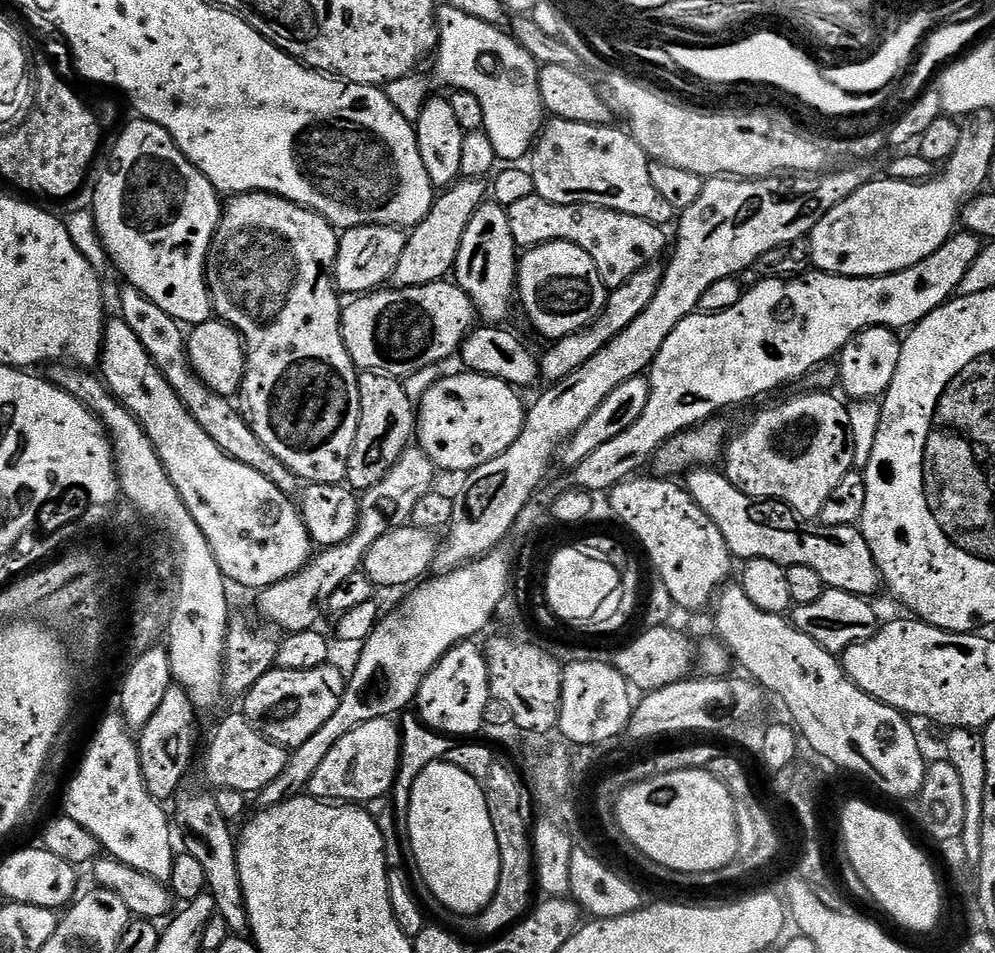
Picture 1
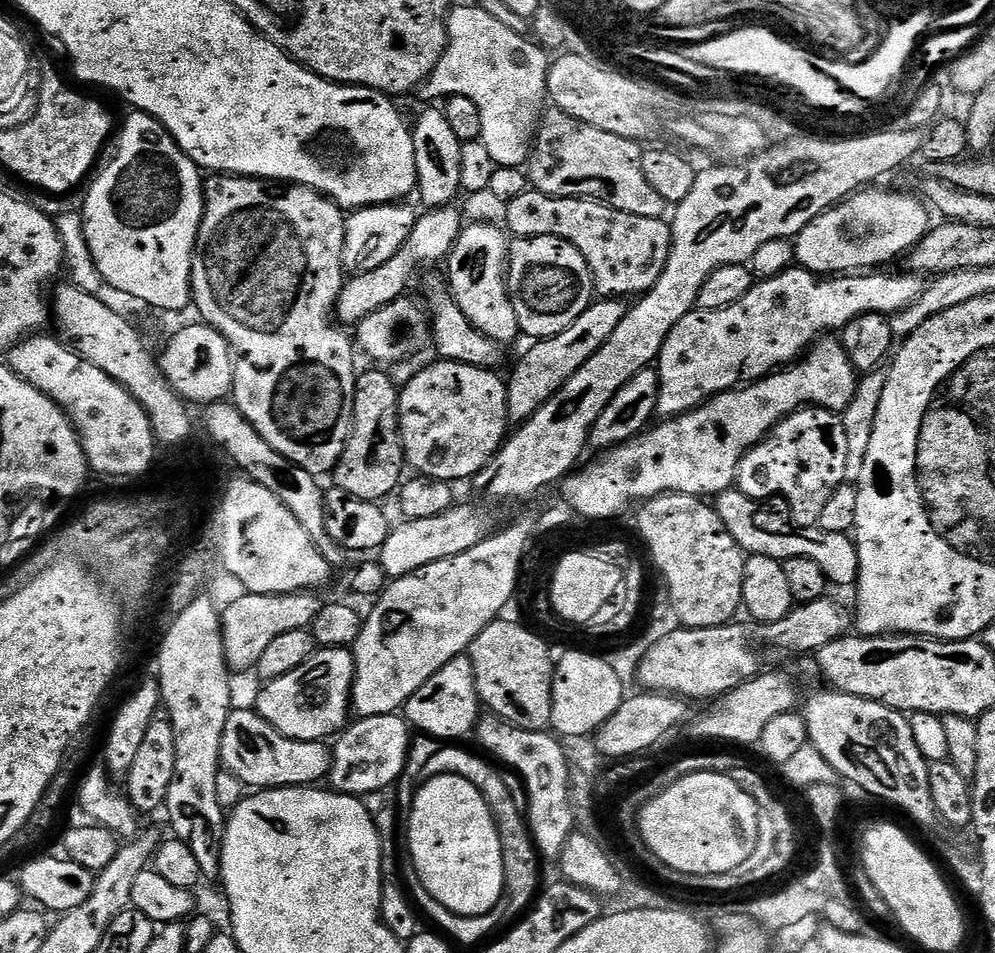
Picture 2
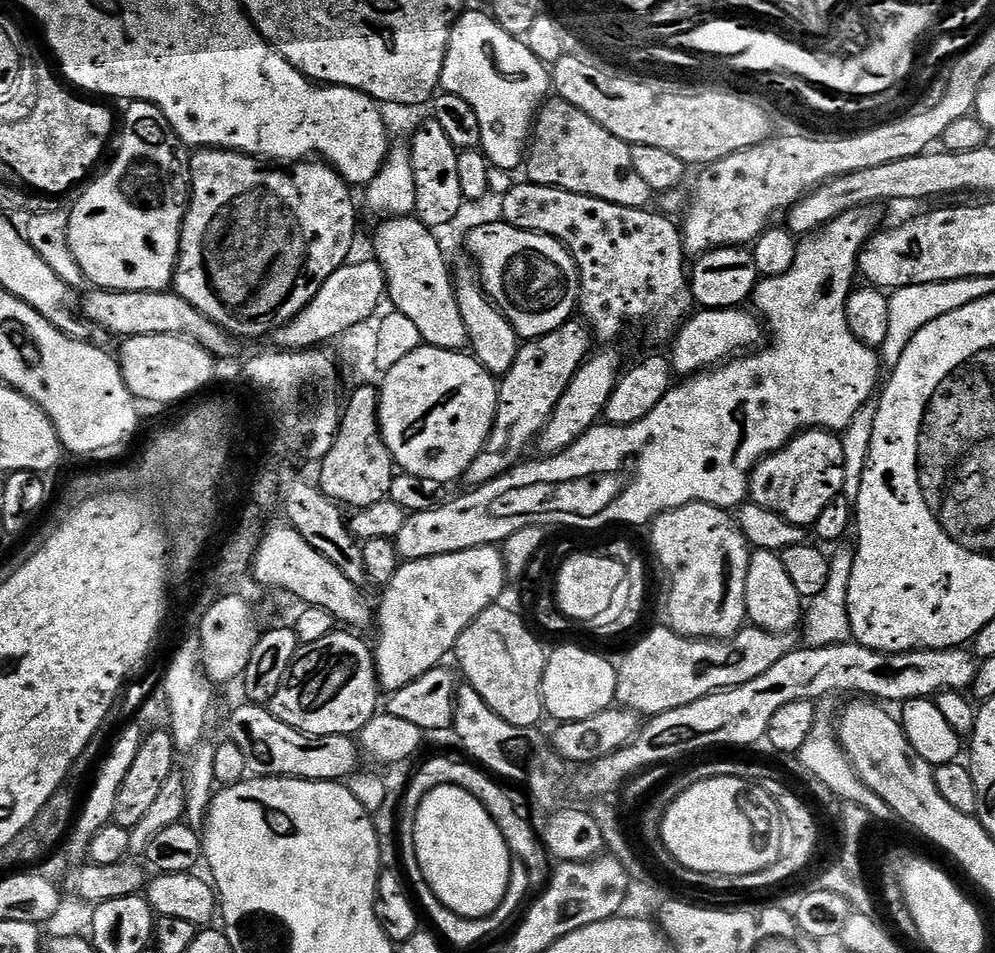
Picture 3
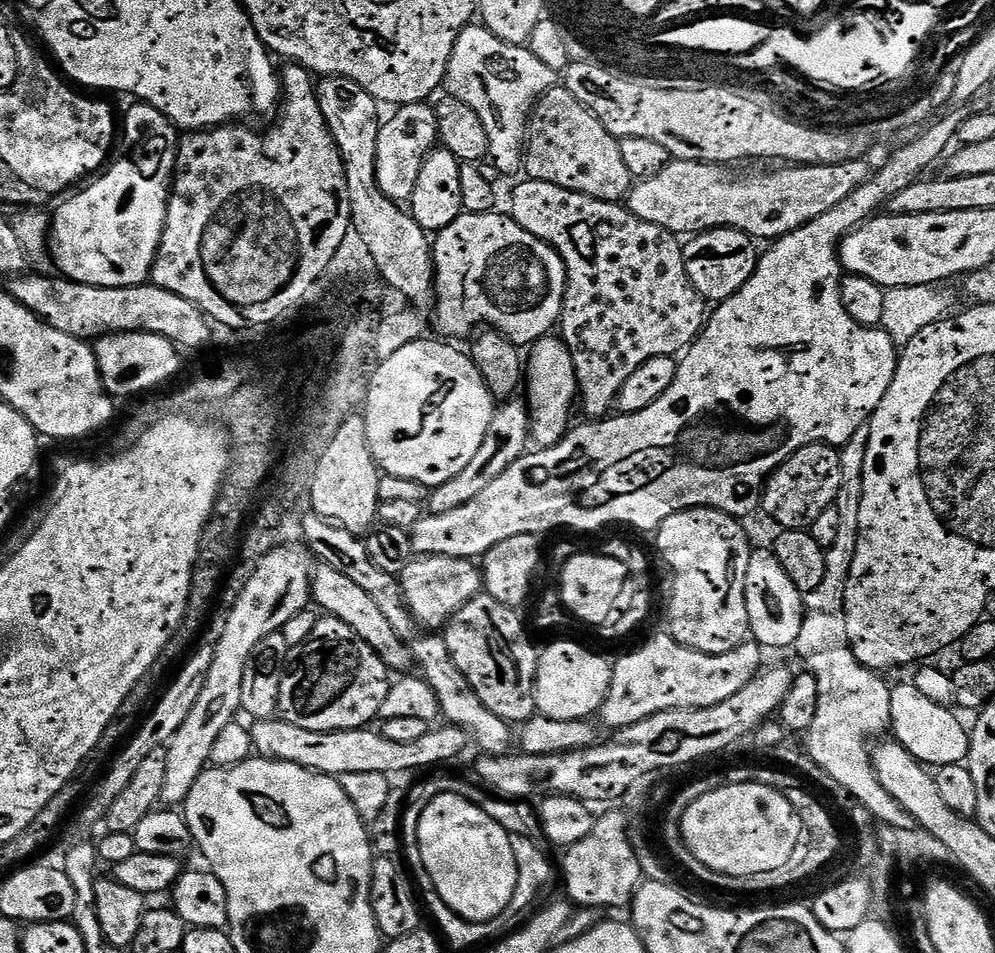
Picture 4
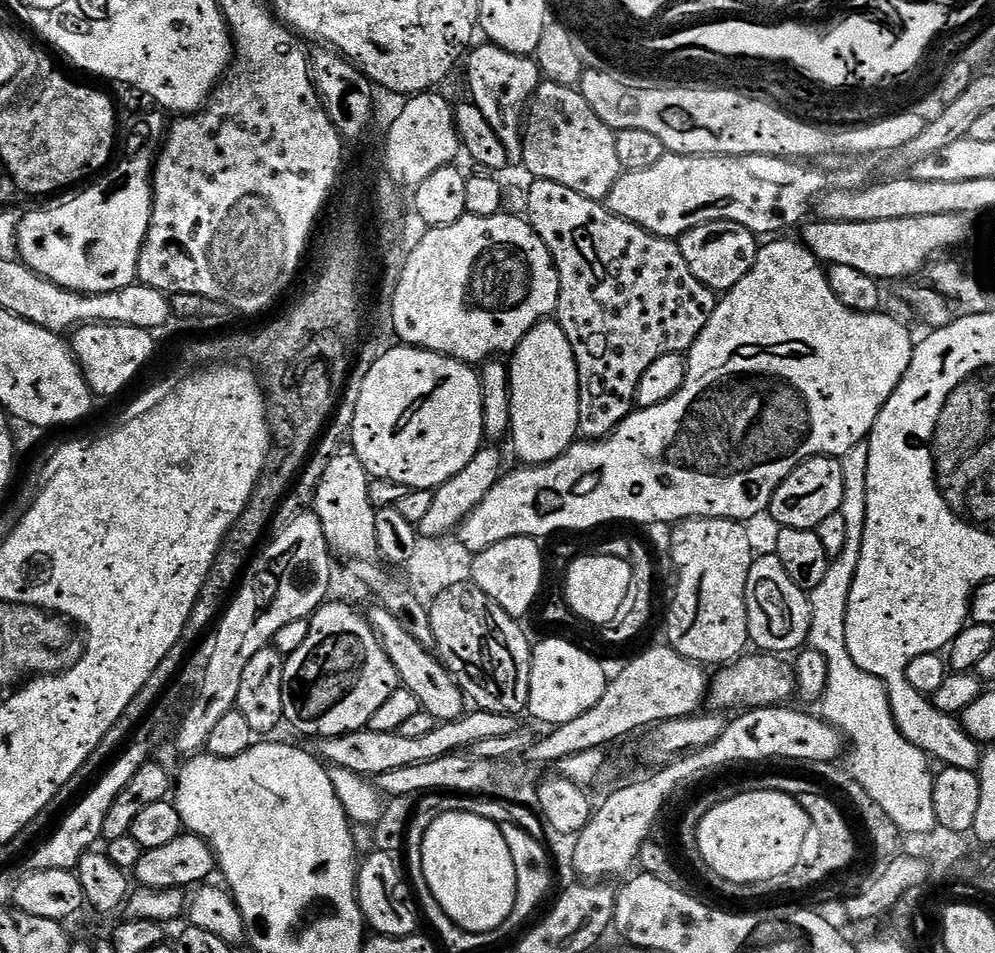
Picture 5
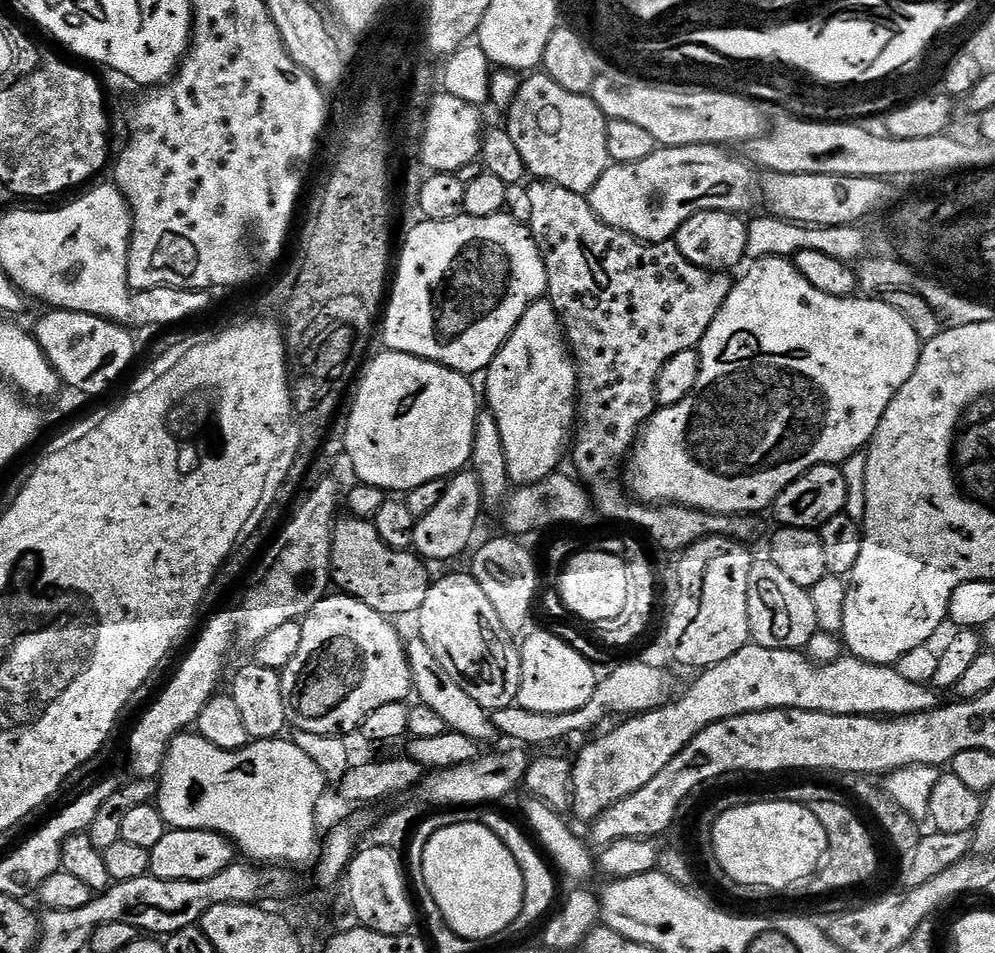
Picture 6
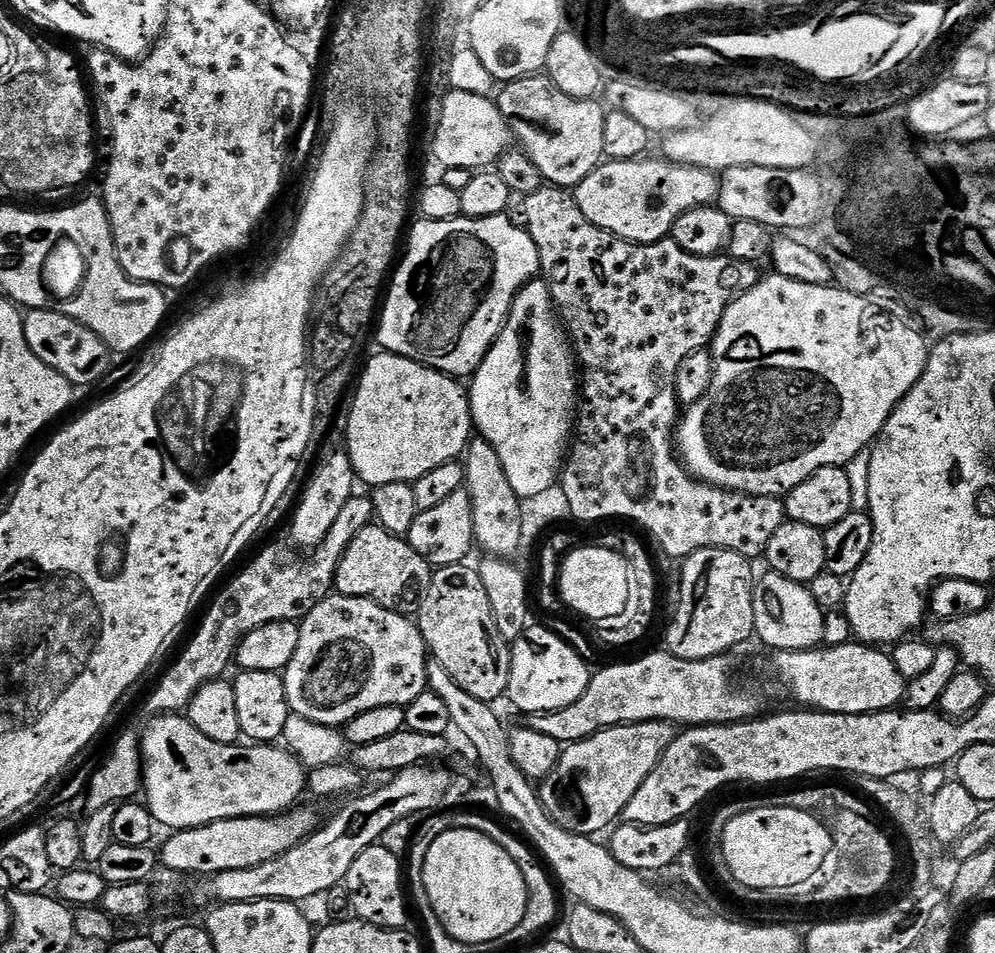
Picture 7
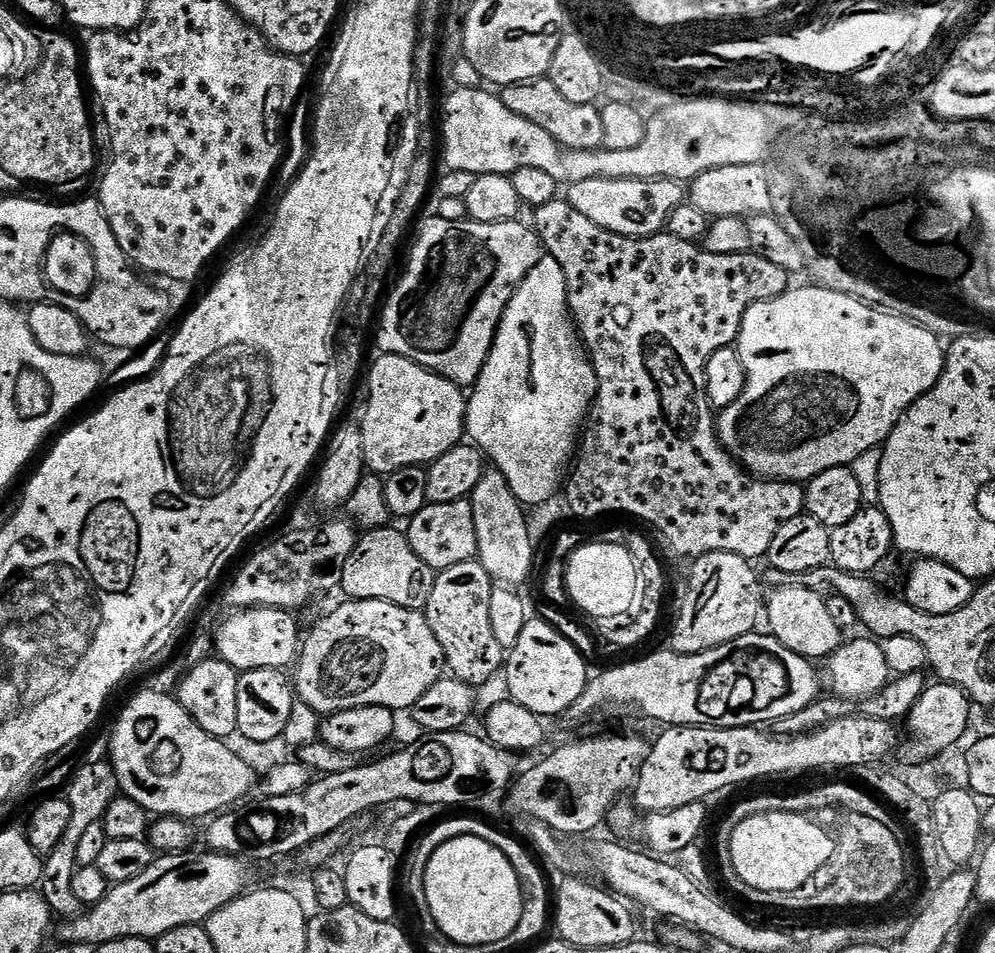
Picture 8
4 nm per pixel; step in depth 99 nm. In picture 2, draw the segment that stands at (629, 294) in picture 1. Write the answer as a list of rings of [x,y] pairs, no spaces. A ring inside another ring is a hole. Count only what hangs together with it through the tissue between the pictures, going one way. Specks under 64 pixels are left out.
[[[600,298],[589,308],[582,310],[578,318],[562,334],[554,334],[545,340],[536,340],[533,348],[517,362],[512,373],[507,373],[508,418],[519,426],[529,420],[559,388],[571,378],[596,351],[608,341],[610,334],[618,330],[618,322],[628,313],[629,305],[620,298]]]

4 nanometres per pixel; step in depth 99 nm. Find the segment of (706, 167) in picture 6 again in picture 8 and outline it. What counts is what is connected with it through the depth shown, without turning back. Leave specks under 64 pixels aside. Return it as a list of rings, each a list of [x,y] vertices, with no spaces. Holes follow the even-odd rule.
[[[590,178],[586,182],[574,182],[567,185],[566,199],[578,214],[590,218],[594,226],[605,228],[619,236],[655,236],[665,231],[670,214],[686,200],[686,188],[679,180],[611,180],[610,178]]]

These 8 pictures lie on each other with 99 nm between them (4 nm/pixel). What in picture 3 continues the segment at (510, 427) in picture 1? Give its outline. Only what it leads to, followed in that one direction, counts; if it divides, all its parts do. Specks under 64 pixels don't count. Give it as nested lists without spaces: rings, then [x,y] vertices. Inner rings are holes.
[[[421,346],[402,358],[389,372],[383,373],[382,379],[378,384],[380,394],[380,433],[384,439],[384,445],[388,447],[388,452],[392,455],[395,467],[399,469],[400,472],[409,472],[418,478],[430,478],[434,482],[445,486],[451,485],[451,480],[459,481],[470,466],[470,462],[474,462],[474,458],[478,458],[478,454],[484,449],[486,438],[494,426],[494,414],[498,406],[497,387],[497,377],[490,375],[489,372],[476,361],[475,356],[464,350],[452,351],[450,349]]]

